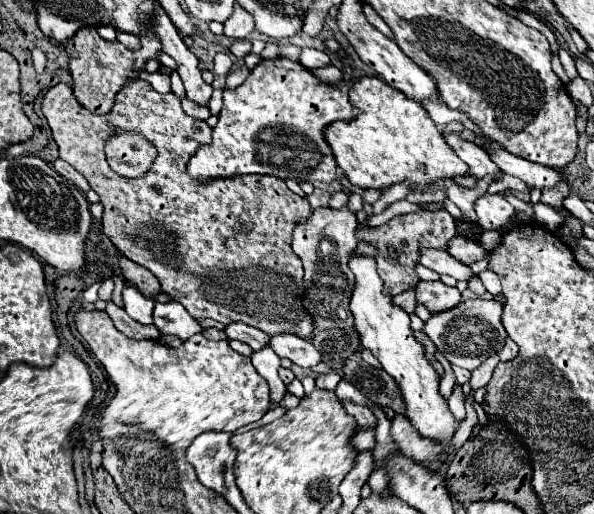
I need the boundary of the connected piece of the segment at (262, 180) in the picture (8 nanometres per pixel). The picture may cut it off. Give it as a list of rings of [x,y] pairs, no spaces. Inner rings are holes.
[[[142,79],[128,81],[122,87],[122,93],[118,93],[114,109],[108,117],[94,115],[82,109],[82,105],[74,101],[74,95],[70,95],[70,85],[66,83],[58,83],[44,95],[42,113],[60,149],[60,159],[80,171],[88,179],[90,187],[100,195],[100,201],[104,205],[104,235],[118,247],[118,251],[126,259],[154,273],[154,277],[162,285],[162,291],[172,301],[180,301],[194,319],[210,317],[224,325],[246,323],[270,337],[278,333],[292,333],[302,339],[314,337],[314,319],[302,307],[302,261],[290,247],[294,227],[306,221],[312,213],[306,197],[294,195],[282,179],[271,175],[236,175],[212,181],[198,181],[194,177],[188,177],[186,165],[198,151],[198,145],[212,143],[212,129],[206,123],[188,117],[174,93],[160,95],[150,87],[150,83]],[[110,125],[142,133],[158,149],[158,157],[146,177],[126,179],[118,177],[110,169],[104,155],[104,143],[110,137]]]

